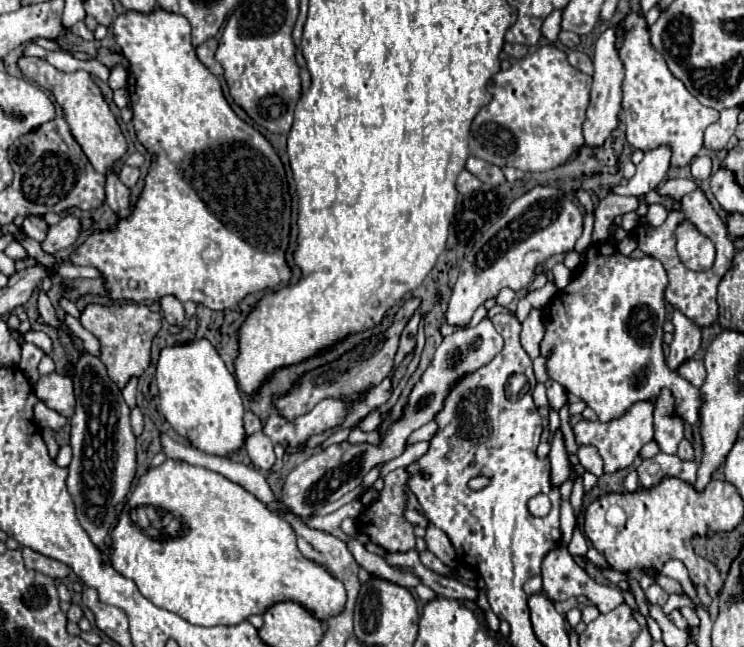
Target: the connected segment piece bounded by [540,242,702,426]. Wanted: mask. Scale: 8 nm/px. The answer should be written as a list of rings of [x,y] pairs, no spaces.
[[[598,242],[590,246],[582,262],[582,270],[572,278],[564,294],[554,298],[544,308],[546,336],[540,342],[540,350],[544,356],[548,356],[548,374],[552,380],[562,384],[568,394],[584,400],[598,414],[600,422],[620,418],[636,402],[656,402],[662,388],[668,388],[672,392],[678,418],[682,418],[690,426],[698,422],[698,408],[702,402],[700,390],[688,380],[680,378],[674,370],[670,370],[662,352],[666,286],[666,270],[656,258],[628,258],[622,256],[614,244]]]

